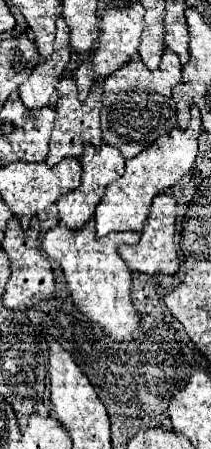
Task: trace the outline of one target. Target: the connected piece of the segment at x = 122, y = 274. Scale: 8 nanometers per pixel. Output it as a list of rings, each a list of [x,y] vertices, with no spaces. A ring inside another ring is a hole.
[[[91,218],[83,228],[71,230],[61,222],[51,228],[43,238],[43,252],[61,264],[67,286],[71,290],[75,306],[91,320],[101,324],[115,340],[127,340],[139,326],[139,316],[129,298],[131,270],[117,252],[119,244],[137,244],[139,232],[111,232],[103,238],[95,234],[95,220]]]

